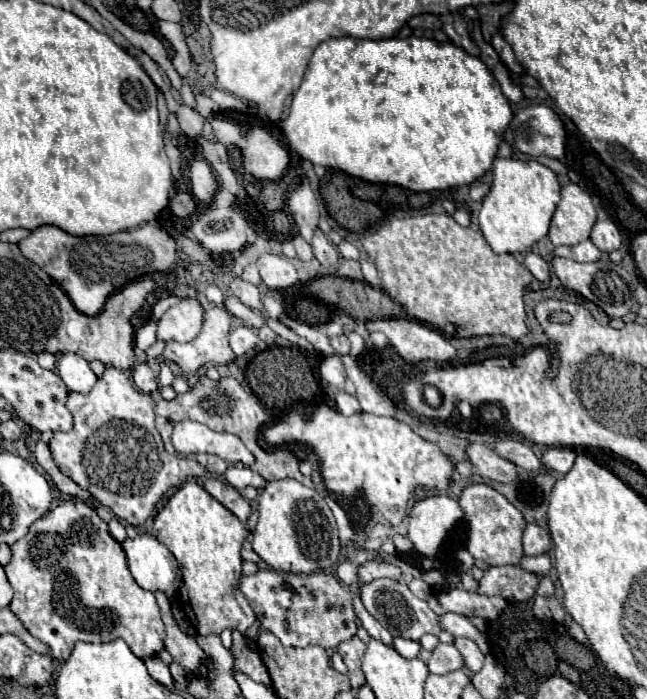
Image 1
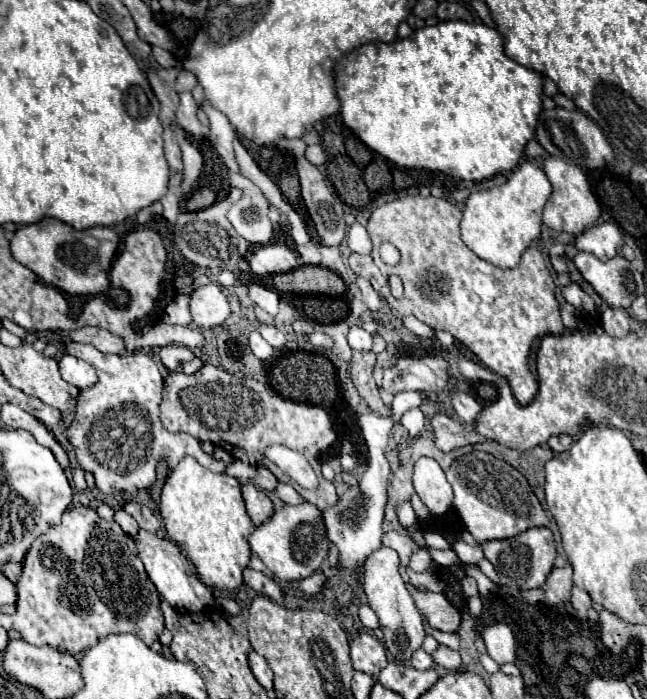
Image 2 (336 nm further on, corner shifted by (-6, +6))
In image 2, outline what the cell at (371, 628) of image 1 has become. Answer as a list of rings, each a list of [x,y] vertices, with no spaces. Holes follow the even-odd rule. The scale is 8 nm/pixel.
[[[418,649],[416,653],[414,653],[414,657],[412,657],[412,667],[414,669],[420,669],[420,671],[424,671],[424,669],[434,669],[434,659],[432,659],[432,655],[428,655],[424,649]]]

